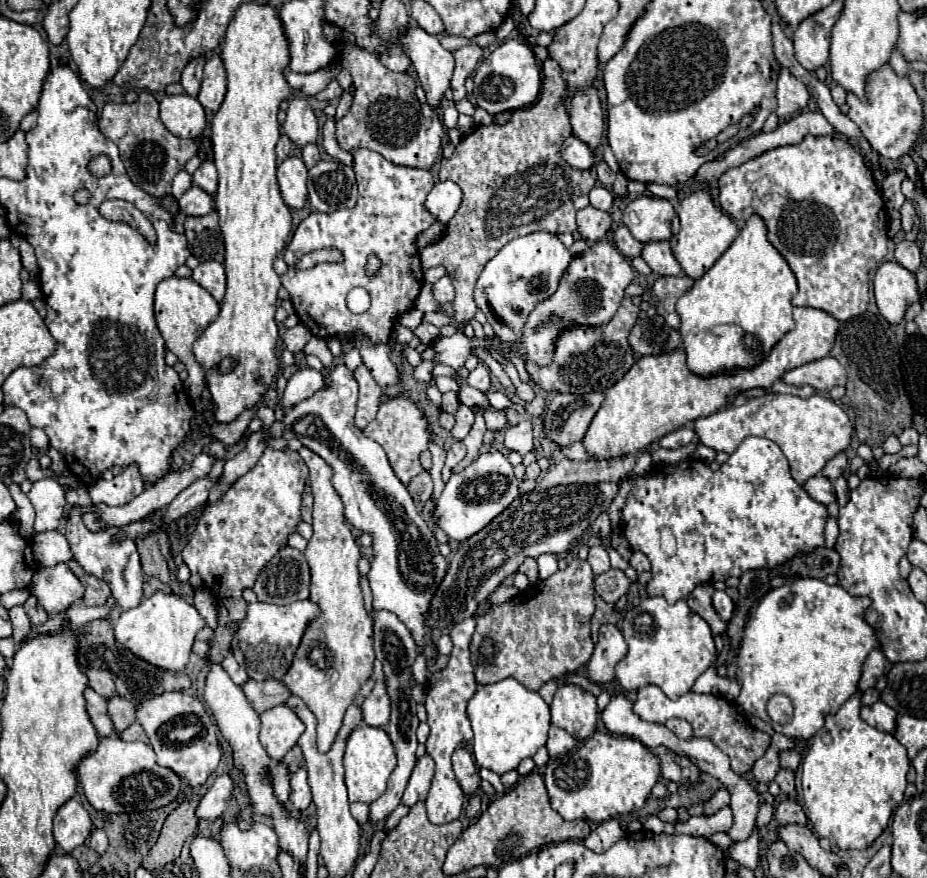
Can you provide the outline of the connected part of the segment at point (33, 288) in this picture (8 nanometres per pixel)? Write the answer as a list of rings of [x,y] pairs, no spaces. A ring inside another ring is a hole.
[[[29,279],[27,283],[23,283],[23,299],[25,299],[25,301],[33,301],[33,299],[37,299],[37,297],[41,297],[39,285],[37,285],[33,279]]]

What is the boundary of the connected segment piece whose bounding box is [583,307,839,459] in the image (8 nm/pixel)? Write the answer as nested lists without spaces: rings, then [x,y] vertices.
[[[793,307],[795,329],[783,335],[767,357],[755,367],[739,367],[733,371],[721,371],[709,377],[695,375],[685,361],[685,351],[675,349],[661,355],[639,357],[621,381],[605,391],[605,401],[593,417],[589,431],[585,433],[585,449],[601,459],[615,459],[623,455],[635,455],[659,441],[663,435],[695,421],[709,417],[723,407],[729,407],[741,391],[755,387],[769,389],[787,371],[805,363],[823,359],[829,355],[839,323],[825,311],[813,307]]]

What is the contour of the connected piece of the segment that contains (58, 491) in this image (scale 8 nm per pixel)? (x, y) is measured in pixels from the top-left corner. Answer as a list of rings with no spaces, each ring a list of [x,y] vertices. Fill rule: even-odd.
[[[53,479],[35,481],[31,491],[27,493],[29,501],[35,507],[35,533],[57,531],[63,515],[67,513],[67,501],[63,487]]]

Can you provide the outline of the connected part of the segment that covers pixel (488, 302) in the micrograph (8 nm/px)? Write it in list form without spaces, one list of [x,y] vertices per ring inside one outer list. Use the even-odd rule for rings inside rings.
[[[531,233],[525,237],[517,237],[509,241],[483,269],[477,279],[473,299],[477,307],[487,315],[489,325],[495,329],[495,337],[507,345],[515,345],[523,327],[527,323],[527,315],[535,309],[537,303],[549,299],[571,263],[569,249],[551,233]]]

